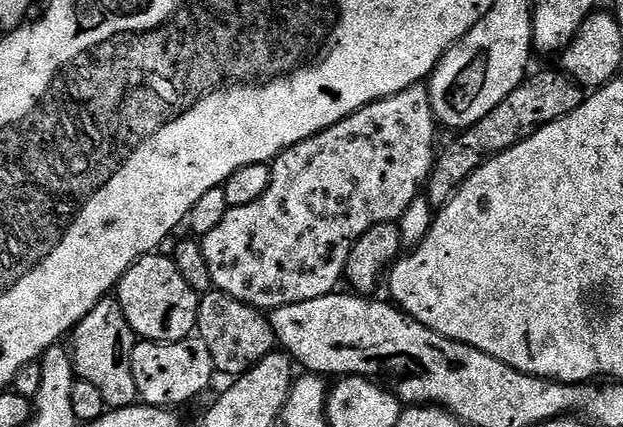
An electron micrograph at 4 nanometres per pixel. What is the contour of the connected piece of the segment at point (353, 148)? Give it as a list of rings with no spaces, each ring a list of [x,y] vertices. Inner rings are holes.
[[[419,84],[407,87],[382,101],[371,103],[355,111],[347,119],[319,131],[311,139],[303,139],[303,143],[283,150],[271,162],[273,174],[267,191],[263,191],[263,195],[255,199],[255,203],[247,203],[247,207],[229,208],[227,215],[223,215],[223,223],[219,223],[219,227],[215,227],[207,236],[200,238],[203,255],[207,259],[207,271],[211,271],[213,289],[262,311],[287,307],[291,303],[307,303],[307,299],[319,299],[334,292],[340,286],[337,284],[342,284],[347,267],[347,255],[351,255],[354,243],[367,231],[371,231],[371,227],[391,225],[400,221],[403,211],[407,211],[407,207],[411,207],[414,199],[426,188],[429,175],[433,172],[435,160],[433,144],[437,141],[437,132],[439,132],[437,116],[431,107],[428,88],[424,84]]]

